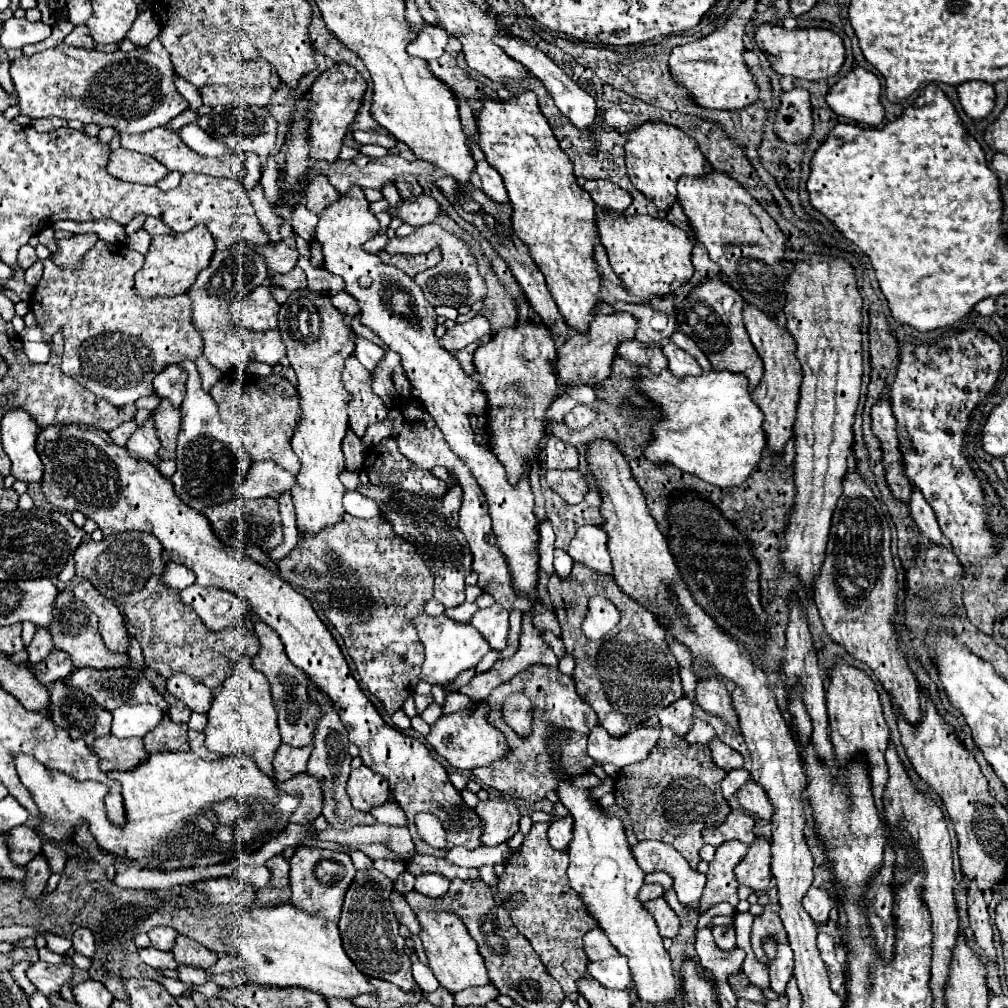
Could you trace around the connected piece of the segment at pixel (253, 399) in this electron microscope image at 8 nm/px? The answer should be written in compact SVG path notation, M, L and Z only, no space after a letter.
M244 370L222 374L222 378L210 388L210 396L216 400L220 418L228 426L228 440L238 452L248 452L252 460L274 460L280 468L298 474L298 456L290 446L290 438L300 418L300 398L288 380L280 376L252 376Z

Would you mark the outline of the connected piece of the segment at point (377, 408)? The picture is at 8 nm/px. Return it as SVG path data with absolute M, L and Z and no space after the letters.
M348 356L346 360L346 368L342 372L342 384L352 396L346 408L350 428L356 432L356 436L364 436L368 424L382 422L388 416L388 408L372 392L370 372L352 356Z

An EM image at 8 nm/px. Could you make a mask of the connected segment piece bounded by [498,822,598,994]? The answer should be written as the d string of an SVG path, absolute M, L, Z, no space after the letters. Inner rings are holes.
M534 824L532 830L524 836L524 842L514 854L508 858L504 874L498 878L498 892L502 904L514 904L510 910L512 924L518 928L522 936L528 938L548 974L554 976L564 994L578 992L576 982L586 976L586 954L582 952L582 936L596 928L596 920L586 912L584 902L568 884L566 868L568 854L558 852L548 844L548 826L550 824ZM522 892L526 900L514 900L510 894Z

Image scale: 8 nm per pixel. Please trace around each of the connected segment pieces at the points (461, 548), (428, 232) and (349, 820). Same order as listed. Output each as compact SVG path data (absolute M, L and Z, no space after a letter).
M456 482L454 488L440 496L416 496L408 492L398 492L388 486L360 486L358 492L366 498L374 498L380 504L382 516L390 520L396 536L406 538L408 542L420 548L432 576L434 576L434 598L446 608L460 606L464 602L464 578L472 572L472 552L464 540L464 534L458 530L458 510L462 504L462 488Z
M424 224L406 238L396 236L396 238L388 240L384 250L388 254L422 254L422 252L432 252L434 248L440 248L442 260L434 268L428 268L414 278L416 284L422 288L426 300L432 306L452 306L452 308L460 308L462 304L470 306L472 302L480 302L486 294L486 286L484 286L482 276L478 274L476 260L470 256L468 246L460 238L442 230L438 224Z
M310 686L310 696L320 704L320 708L324 710L324 716L316 722L316 732L314 732L314 752L308 760L308 774L318 778L322 784L322 796L324 796L324 806L322 806L322 816L326 818L326 822L330 824L330 828L334 830L350 830L354 826L362 826L362 824L374 824L376 820L366 814L366 812L358 812L352 808L350 798L346 794L346 782L350 776L350 754L348 754L348 730L344 728L344 724L340 722L336 710L332 708L330 700L326 694L322 694L316 686Z

